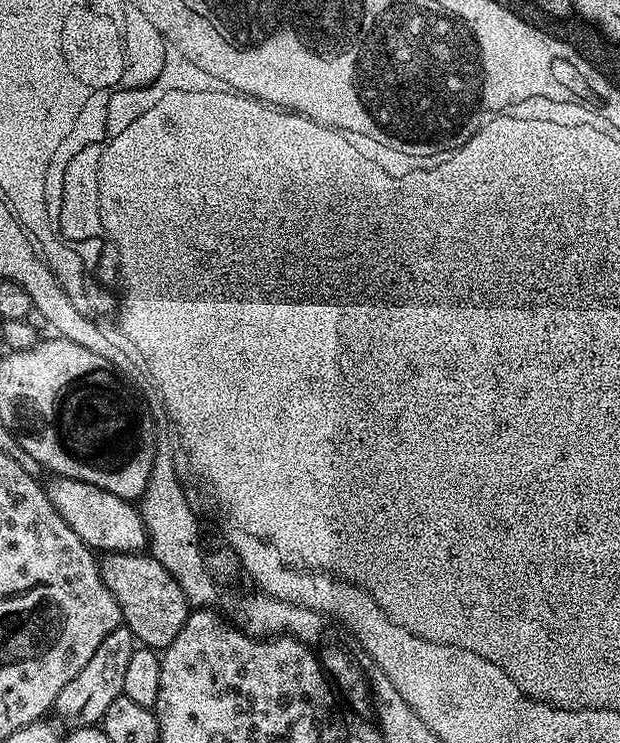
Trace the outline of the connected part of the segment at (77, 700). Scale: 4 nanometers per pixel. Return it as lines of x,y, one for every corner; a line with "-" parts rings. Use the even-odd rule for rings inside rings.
123,626
114,629
102,642
102,646
94,650
94,658
90,658
90,662
86,662
86,666
82,666
82,670
78,670
78,674
74,674
74,678
70,678
66,686
62,686
54,705
55,715
61,721
69,720
69,725
72,726
99,725
104,719
106,709
110,707
110,702
124,694
122,682
126,679
126,665
130,662
133,647
134,637
131,630

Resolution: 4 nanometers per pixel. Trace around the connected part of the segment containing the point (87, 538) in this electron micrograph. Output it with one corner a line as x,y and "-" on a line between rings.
57,476
50,482
46,491
51,504
58,514
62,514
66,526
70,526
70,530
74,530
89,548
100,554
145,551
148,531
140,517
140,509
133,501
118,498
118,494
102,490
102,486
90,486
90,482
78,482
74,478

